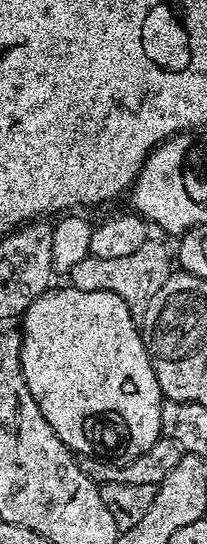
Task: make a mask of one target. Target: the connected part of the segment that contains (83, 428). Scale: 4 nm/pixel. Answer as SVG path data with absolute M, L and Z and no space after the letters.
M74 285L66 286L61 288L60 291L58 289L46 291L44 295L32 301L21 316L21 322L23 322L23 327L21 326L23 372L25 373L25 381L29 385L29 393L33 393L33 401L37 401L41 413L45 417L45 421L49 421L53 433L57 433L59 440L70 447L72 452L83 457L102 457L108 461L132 463L134 459L141 457L160 439L162 431L159 430L163 427L165 396L162 388L159 387L158 373L151 358L148 344L145 342L145 335L142 335L144 332L137 322L136 312L117 293L112 291L86 291Z

